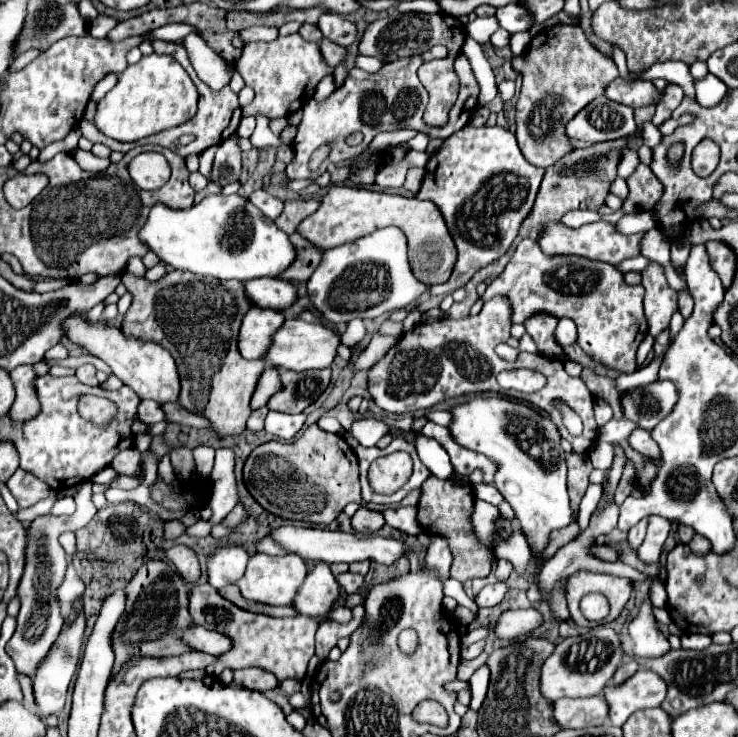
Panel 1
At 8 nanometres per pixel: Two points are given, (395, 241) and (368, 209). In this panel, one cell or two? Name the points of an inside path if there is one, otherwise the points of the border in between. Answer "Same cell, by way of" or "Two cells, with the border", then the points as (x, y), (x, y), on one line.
Two cells, with the border (323, 252), (343, 245), (343, 243), (352, 243), (361, 237), (374, 233), (377, 229), (388, 226), (398, 227), (406, 237), (411, 271), (428, 288)

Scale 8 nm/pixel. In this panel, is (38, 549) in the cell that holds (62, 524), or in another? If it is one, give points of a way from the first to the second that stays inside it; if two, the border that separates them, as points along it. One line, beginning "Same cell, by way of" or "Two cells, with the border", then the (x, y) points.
Same cell, by way of (51, 537)

